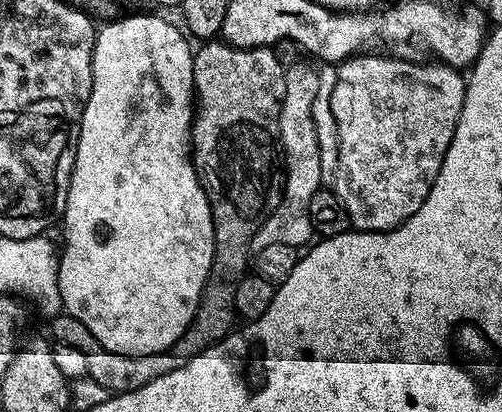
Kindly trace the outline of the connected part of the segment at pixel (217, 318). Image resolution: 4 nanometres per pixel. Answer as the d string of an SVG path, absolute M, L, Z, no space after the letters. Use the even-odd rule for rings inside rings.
M211 39L200 45L203 46L200 49L198 46L193 53L195 58L193 63L194 100L197 102L197 108L193 113L191 147L195 169L199 172L199 181L203 184L211 204L215 228L215 254L207 276L207 287L203 290L203 297L199 300L191 326L183 332L181 339L177 339L175 345L167 348L166 353L130 357L120 353L110 353L108 349L103 348L93 335L93 331L89 331L89 327L85 327L81 319L71 316L66 311L60 312L52 320L56 320L51 325L51 333L56 337L54 340L61 345L77 347L77 351L85 351L89 359L88 376L97 383L101 383L101 387L105 387L112 394L128 393L145 387L145 383L153 383L153 379L161 379L161 375L169 375L169 371L177 371L177 367L189 363L189 359L220 344L228 336L226 333L230 331L231 324L237 321L235 312L237 286L241 284L243 277L248 276L247 263L249 267L253 257L251 240L281 193L281 181L277 176L277 170L283 160L283 144L279 142L279 120L281 119L281 103L285 99L285 67L279 62L278 55L271 47L242 49L228 45L222 39Z

